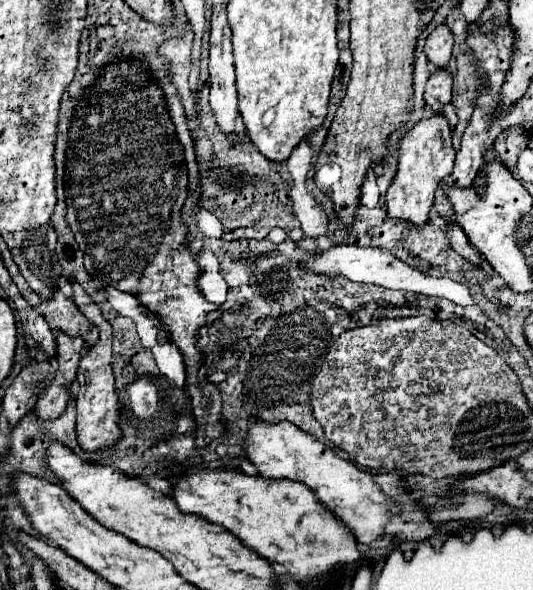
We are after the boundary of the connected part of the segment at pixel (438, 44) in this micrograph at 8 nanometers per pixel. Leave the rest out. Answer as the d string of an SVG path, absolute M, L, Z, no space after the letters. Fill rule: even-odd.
M437 24L437 28L427 36L425 40L425 56L435 64L435 66L447 66L449 56L453 48L453 36L447 24Z

